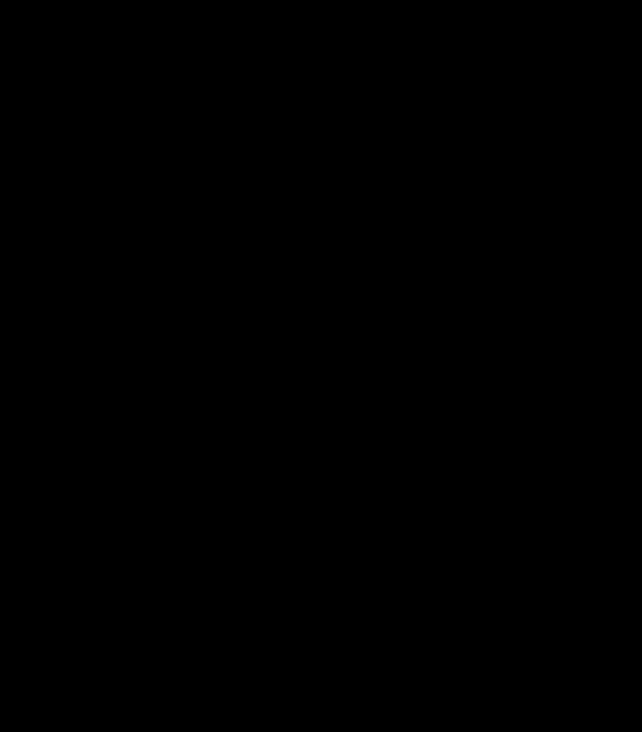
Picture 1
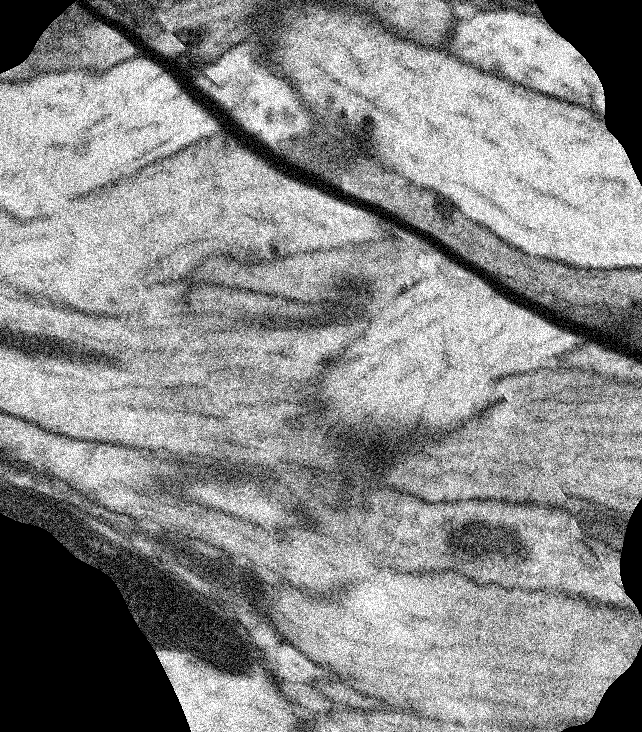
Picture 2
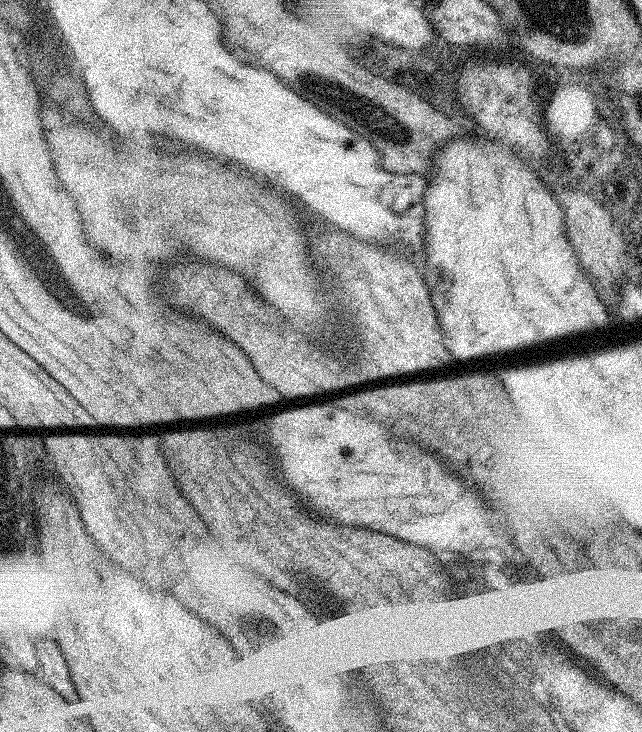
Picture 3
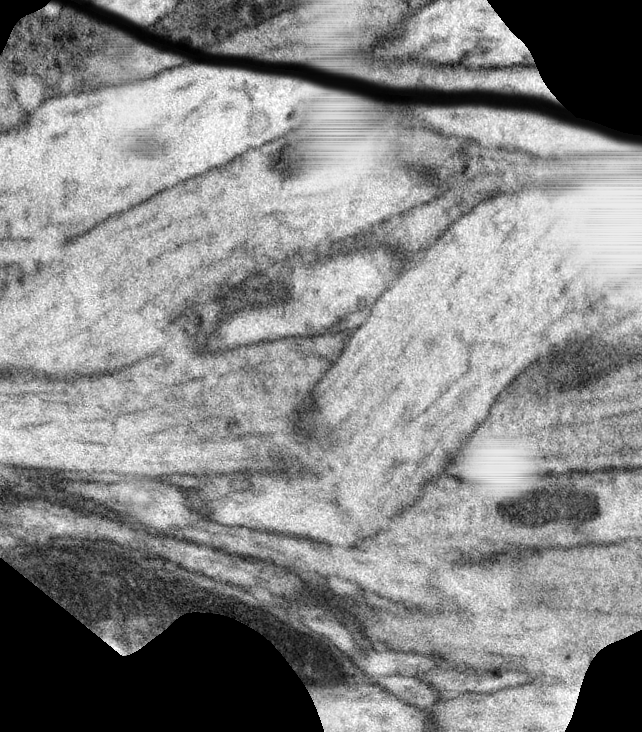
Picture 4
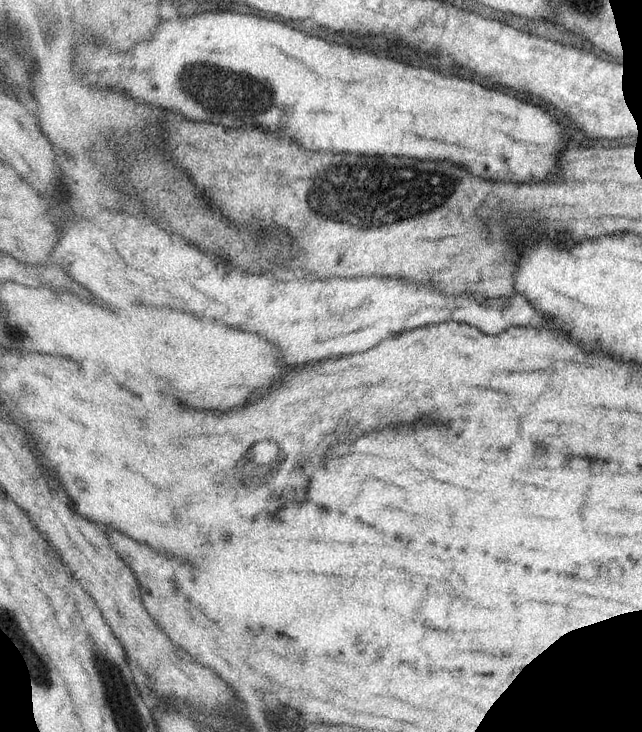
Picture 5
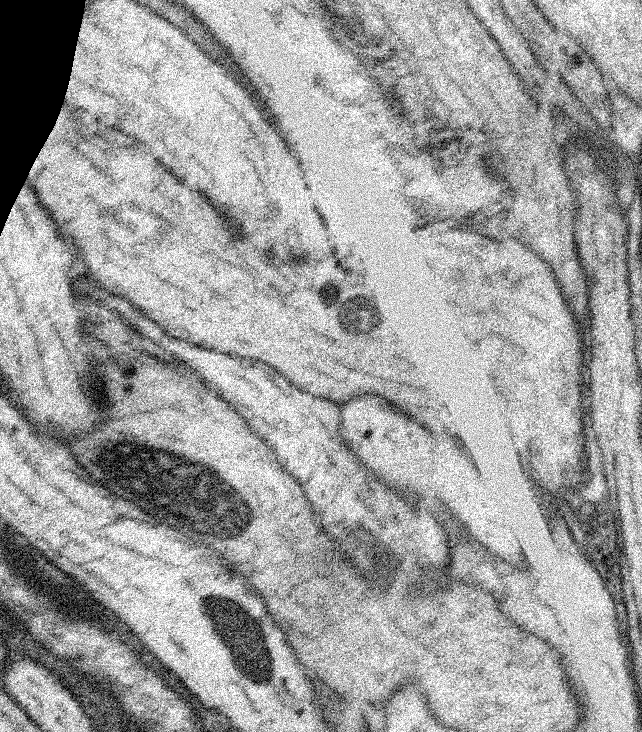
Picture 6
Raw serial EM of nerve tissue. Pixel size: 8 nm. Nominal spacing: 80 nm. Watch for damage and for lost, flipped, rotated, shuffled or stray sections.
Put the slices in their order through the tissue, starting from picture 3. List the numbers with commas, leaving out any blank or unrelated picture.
3, 2, 4, 6, 5

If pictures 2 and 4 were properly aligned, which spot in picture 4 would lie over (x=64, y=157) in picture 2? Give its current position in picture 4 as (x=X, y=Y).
(x=50, y=203)

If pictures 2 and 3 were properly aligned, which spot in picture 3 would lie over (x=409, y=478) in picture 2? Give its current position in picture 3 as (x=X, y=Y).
(x=227, y=534)

